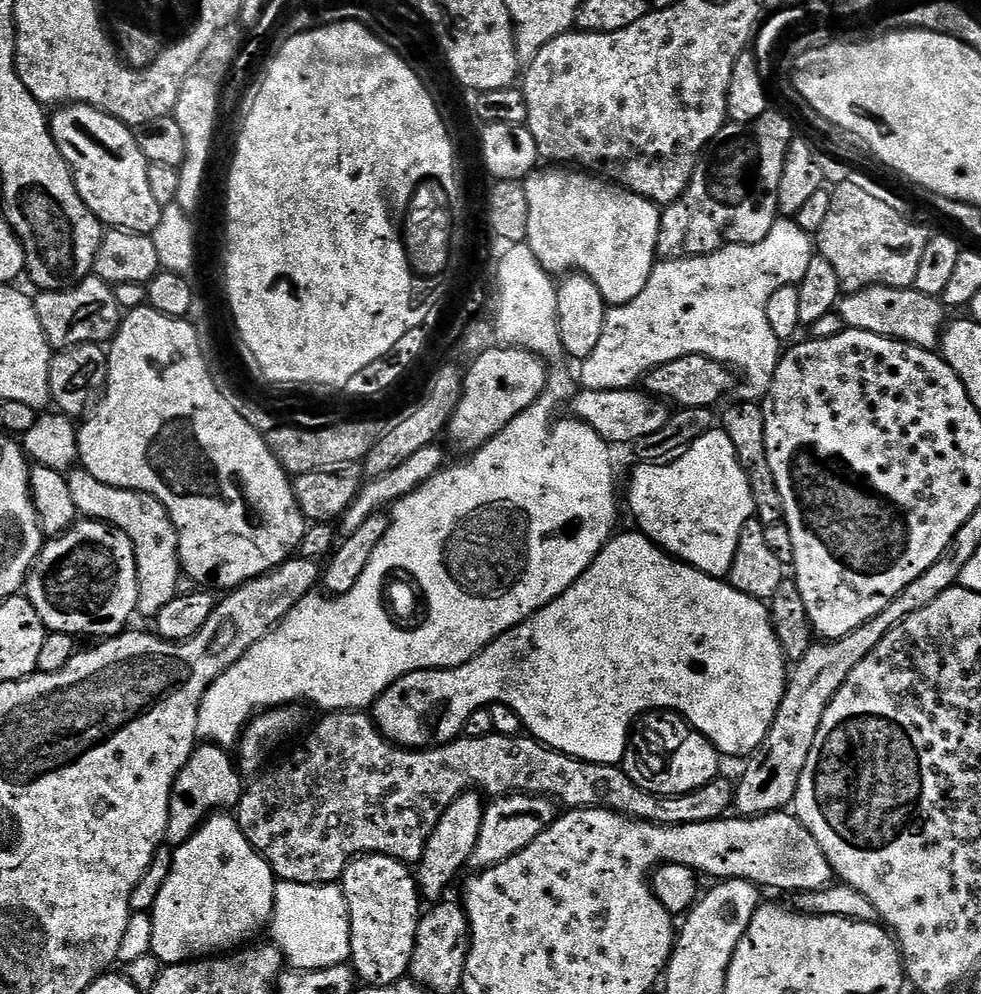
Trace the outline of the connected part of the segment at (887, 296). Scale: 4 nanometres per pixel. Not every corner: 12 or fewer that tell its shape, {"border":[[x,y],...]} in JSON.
{"border":[[863,288],[844,328],[936,350],[946,308],[910,288]]}

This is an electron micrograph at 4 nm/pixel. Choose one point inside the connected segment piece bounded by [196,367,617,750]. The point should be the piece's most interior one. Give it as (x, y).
(496, 539)

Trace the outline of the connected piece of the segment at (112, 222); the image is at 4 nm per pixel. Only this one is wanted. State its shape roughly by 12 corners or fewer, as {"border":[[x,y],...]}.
{"border":[[89,104],[57,107],[54,142],[101,224],[151,234],[135,131]]}

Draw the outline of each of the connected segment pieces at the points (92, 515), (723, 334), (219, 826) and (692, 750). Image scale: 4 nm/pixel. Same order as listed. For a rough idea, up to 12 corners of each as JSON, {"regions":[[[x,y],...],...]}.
{"regions":[[[67,473],[81,517],[130,538],[137,613],[155,618],[181,591],[178,534],[145,492]],[[814,240],[661,259],[608,308],[579,387],[631,388],[674,358],[727,364],[767,396],[782,342],[766,302]],[[232,814],[172,856],[150,907],[161,965],[269,927],[277,879]],[[675,712],[637,719],[622,767],[655,796],[721,775],[714,745]]]}

